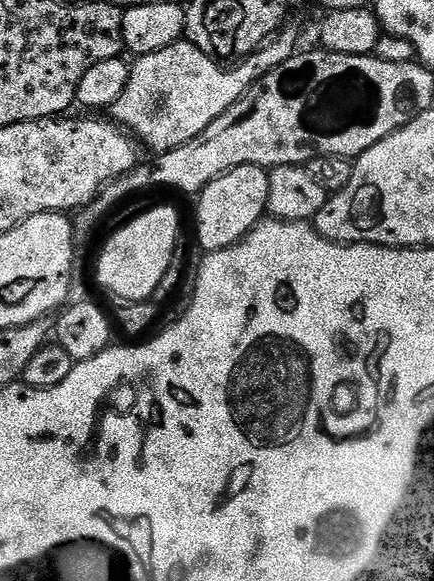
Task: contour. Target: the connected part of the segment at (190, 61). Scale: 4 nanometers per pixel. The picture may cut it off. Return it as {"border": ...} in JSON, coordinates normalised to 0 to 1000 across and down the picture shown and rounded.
{"border":[[[652,43],[629,65],[528,117],[514,108],[493,105],[491,100],[470,96],[470,90],[461,90],[461,83],[452,83],[435,69],[412,69],[387,83],[369,83],[369,90],[311,98],[300,117],[295,145],[286,145],[286,158],[276,158],[276,172],[267,172],[260,179],[260,208],[306,232],[334,256],[339,251],[341,256],[355,258],[357,267],[385,265],[389,258],[433,248],[433,241],[468,231],[479,213],[488,213],[488,207],[498,207],[509,196],[525,193],[525,186],[535,186],[551,176],[585,143],[677,98],[689,84],[687,52],[668,43]]]}

